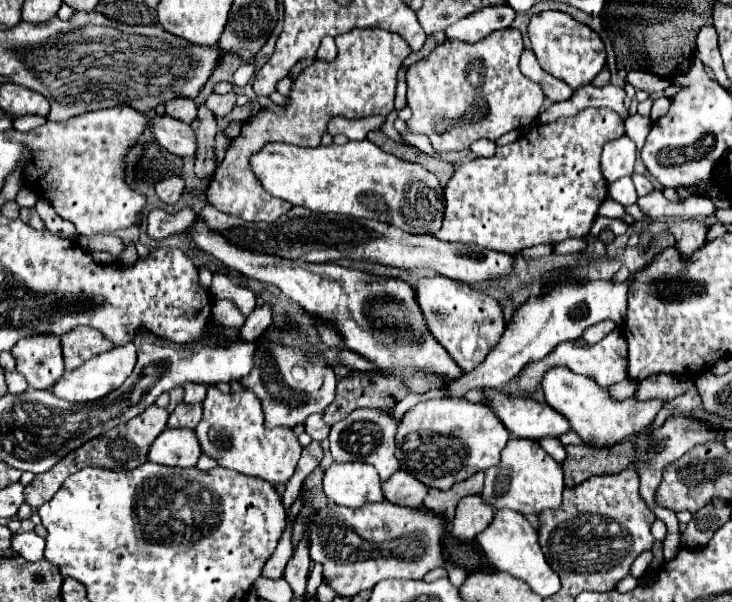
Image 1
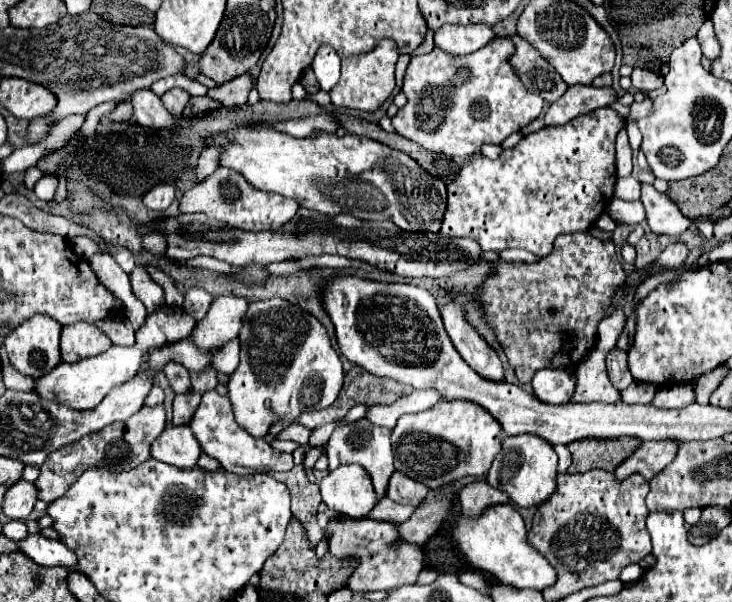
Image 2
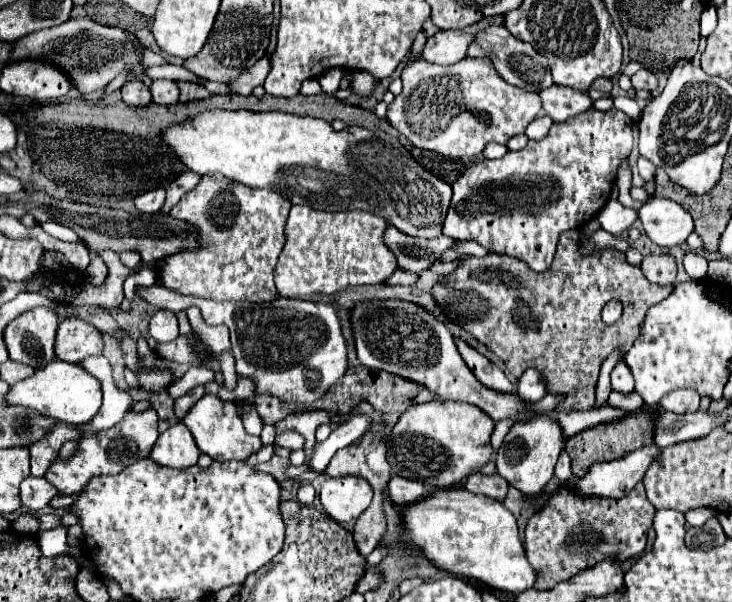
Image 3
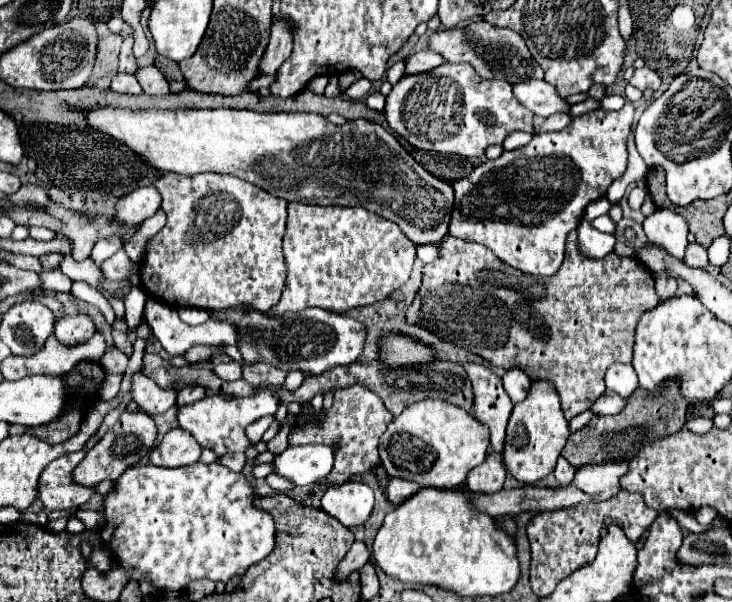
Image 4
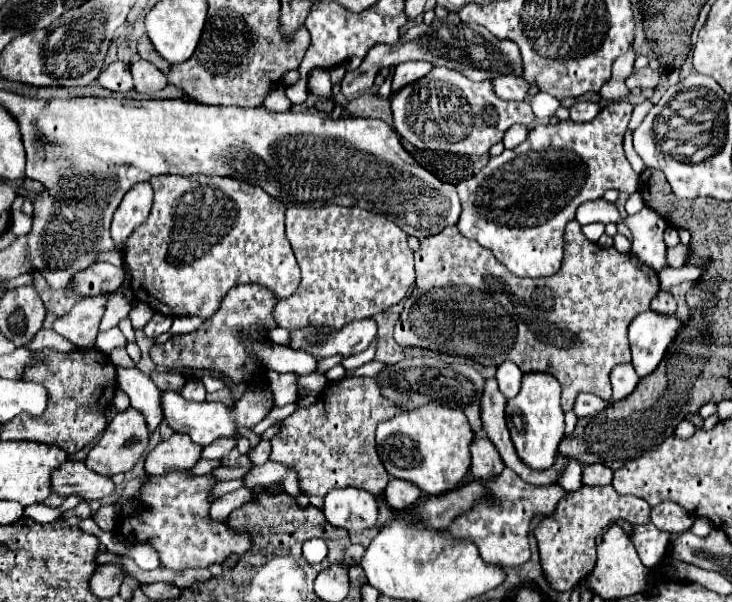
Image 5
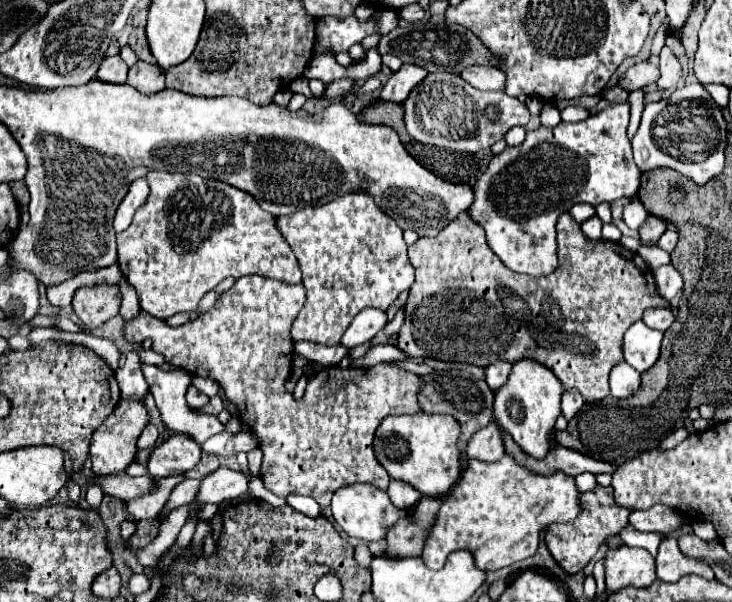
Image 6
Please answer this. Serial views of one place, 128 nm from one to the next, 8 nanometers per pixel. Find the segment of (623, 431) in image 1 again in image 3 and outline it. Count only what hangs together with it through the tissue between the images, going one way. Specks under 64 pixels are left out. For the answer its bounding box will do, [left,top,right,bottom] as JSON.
[516,370,700,414]

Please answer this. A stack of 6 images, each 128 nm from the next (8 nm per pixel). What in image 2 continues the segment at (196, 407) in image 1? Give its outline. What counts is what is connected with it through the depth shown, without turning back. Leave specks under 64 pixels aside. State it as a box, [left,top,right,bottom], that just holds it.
[174,390,202,424]

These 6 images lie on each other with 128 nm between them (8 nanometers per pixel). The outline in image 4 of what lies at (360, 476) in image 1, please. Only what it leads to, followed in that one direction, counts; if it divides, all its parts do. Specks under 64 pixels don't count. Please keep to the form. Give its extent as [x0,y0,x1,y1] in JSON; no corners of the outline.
[322,480,374,528]

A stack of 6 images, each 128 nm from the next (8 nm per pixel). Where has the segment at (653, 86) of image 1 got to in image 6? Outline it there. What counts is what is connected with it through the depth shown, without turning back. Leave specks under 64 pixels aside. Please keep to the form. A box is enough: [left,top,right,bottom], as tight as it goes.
[618,62,660,92]

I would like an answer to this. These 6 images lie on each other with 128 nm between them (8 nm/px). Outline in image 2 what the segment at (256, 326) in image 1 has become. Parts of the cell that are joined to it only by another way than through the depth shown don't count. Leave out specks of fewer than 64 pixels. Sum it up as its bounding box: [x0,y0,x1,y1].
[213,338,240,375]

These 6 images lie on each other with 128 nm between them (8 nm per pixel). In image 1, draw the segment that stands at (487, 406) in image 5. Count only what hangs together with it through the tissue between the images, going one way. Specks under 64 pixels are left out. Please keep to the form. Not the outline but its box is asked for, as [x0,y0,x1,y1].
[414,276,504,372]

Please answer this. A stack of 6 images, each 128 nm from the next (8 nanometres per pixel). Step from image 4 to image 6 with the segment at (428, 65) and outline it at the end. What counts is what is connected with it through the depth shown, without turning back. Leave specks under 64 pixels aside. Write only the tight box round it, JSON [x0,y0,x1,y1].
[378,64,426,102]

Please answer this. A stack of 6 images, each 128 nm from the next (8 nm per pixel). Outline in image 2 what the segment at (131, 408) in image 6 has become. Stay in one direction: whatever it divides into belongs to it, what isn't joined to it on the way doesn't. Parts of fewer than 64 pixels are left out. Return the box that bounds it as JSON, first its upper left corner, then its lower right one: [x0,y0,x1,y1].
[34,406,166,502]

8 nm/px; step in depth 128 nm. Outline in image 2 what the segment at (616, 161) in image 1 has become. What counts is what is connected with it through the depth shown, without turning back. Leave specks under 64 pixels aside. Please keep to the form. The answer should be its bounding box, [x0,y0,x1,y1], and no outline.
[626,122,642,150]

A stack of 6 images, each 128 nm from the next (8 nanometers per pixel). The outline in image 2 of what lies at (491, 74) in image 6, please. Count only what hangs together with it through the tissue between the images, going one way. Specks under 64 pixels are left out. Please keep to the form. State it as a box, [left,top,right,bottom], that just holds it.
[546,86,616,126]

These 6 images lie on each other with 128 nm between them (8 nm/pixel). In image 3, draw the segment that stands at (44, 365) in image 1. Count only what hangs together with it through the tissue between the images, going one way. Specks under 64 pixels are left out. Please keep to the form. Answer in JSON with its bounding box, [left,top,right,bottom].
[4,308,60,368]

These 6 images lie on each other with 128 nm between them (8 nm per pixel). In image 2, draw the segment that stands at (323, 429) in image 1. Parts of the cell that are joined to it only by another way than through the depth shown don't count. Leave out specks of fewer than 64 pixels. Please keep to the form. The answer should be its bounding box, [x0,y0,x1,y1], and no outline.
[276,424,310,446]

